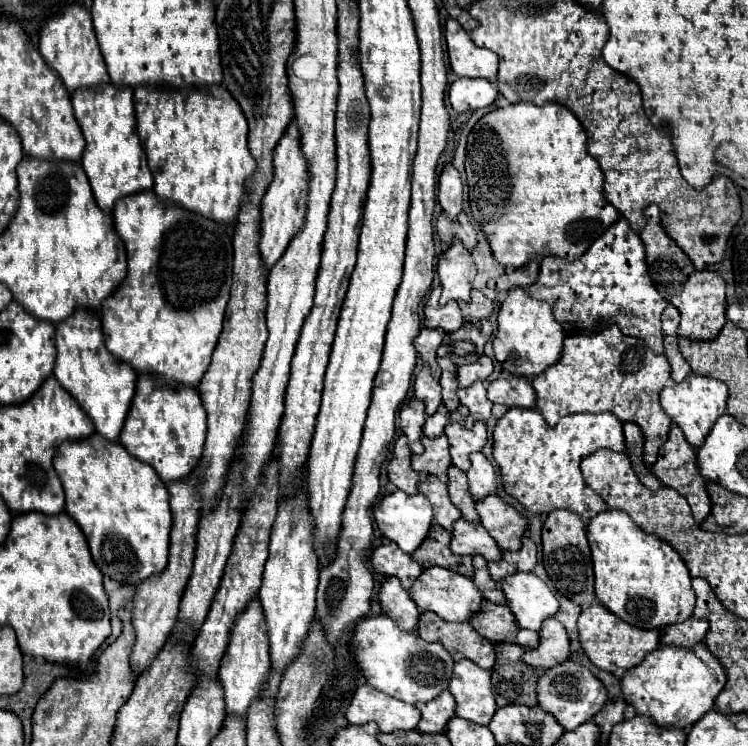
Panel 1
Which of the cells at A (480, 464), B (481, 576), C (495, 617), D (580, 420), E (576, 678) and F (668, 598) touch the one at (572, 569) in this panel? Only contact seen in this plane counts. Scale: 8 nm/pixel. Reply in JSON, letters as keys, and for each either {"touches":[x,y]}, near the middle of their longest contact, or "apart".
{"A":"apart","B":"apart","C":"apart","D":{"touches":[568,510]},"E":"apart","F":{"touches":[591,559]}}

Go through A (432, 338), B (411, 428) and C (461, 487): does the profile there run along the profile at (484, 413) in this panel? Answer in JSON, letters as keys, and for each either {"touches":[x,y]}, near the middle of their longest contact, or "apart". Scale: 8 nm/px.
{"A":"apart","B":"apart","C":"apart"}

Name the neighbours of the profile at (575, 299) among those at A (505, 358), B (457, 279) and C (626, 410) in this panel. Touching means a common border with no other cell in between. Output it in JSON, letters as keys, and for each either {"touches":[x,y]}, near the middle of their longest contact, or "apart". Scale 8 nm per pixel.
{"A":{"touches":[549,306]},"B":"apart","C":{"touches":[621,332]}}

